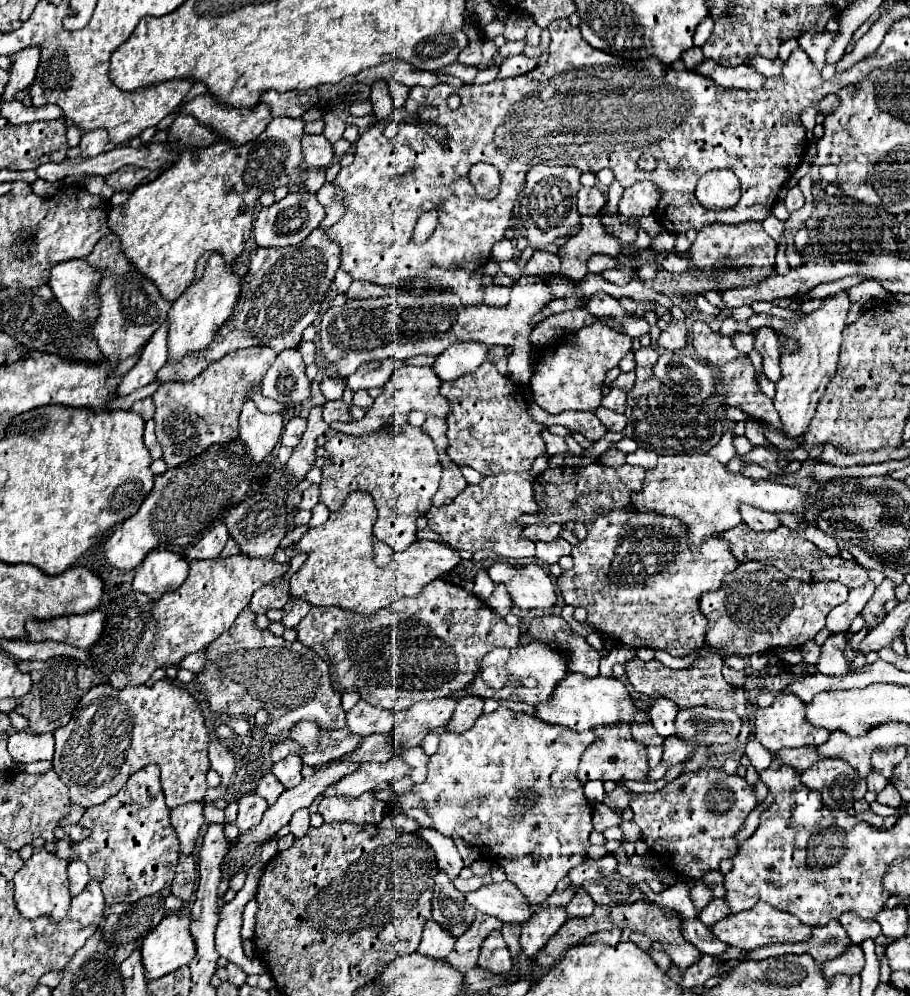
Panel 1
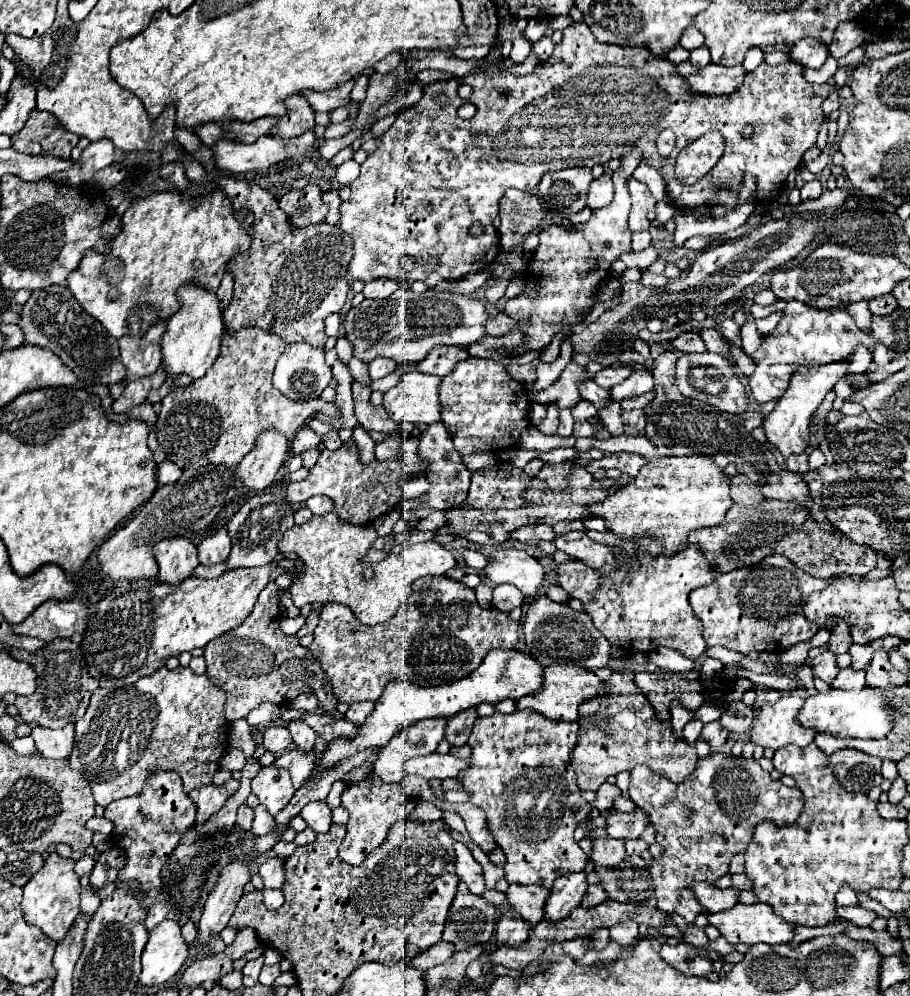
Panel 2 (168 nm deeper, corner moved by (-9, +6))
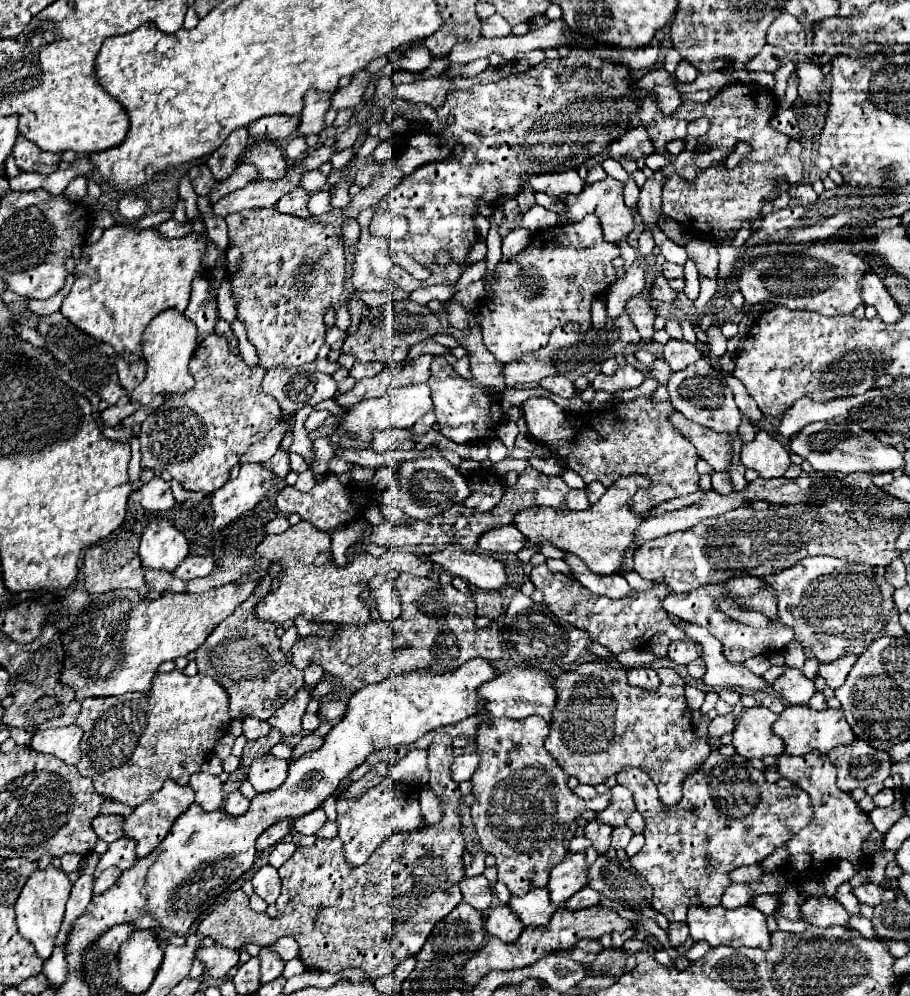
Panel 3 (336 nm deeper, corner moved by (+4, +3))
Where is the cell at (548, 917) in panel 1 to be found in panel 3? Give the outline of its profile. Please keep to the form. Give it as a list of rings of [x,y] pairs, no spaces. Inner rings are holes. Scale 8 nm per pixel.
[[[568,852],[568,856],[556,864],[550,872],[550,898],[554,904],[568,900],[578,890],[582,890],[588,882],[588,864],[586,852]]]

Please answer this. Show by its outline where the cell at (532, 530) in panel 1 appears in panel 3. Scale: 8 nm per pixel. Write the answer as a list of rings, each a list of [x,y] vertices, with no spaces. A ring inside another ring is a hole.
[[[512,524],[484,532],[484,536],[480,536],[476,546],[478,552],[504,552],[504,554],[516,554],[522,548],[524,548],[524,534]]]

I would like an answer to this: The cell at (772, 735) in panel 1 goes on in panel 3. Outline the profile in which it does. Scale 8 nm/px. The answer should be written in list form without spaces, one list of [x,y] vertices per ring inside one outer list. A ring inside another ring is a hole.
[[[764,706],[744,708],[732,732],[732,744],[736,752],[746,760],[780,756],[784,752],[784,742],[772,732],[772,724],[776,720],[778,720],[778,714],[770,712]]]

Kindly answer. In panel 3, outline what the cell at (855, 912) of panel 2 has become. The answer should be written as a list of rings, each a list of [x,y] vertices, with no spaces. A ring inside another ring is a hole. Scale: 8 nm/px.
[[[808,898],[806,904],[804,904],[804,916],[802,920],[812,924],[812,926],[822,926],[822,928],[828,928],[828,926],[836,926],[836,924],[842,924],[846,926],[848,924],[848,912],[842,908],[842,904],[834,898]]]

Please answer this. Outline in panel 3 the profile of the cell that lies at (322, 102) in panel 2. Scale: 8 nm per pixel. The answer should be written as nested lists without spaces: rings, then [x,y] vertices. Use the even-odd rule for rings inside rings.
[[[360,70],[346,88],[336,92],[336,96],[332,98],[332,108],[342,110],[342,108],[358,106],[362,102],[362,98],[364,98],[364,92],[366,92],[370,80],[372,80],[370,72],[368,70]]]

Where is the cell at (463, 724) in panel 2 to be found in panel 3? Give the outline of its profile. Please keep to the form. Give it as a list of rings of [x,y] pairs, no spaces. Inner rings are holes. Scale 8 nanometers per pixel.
[[[436,734],[432,746],[428,748],[428,766],[430,766],[430,782],[428,786],[436,792],[444,806],[444,818],[438,824],[432,824],[424,830],[392,834],[362,866],[352,866],[344,860],[344,844],[340,838],[332,840],[316,840],[314,846],[296,848],[296,852],[282,864],[280,880],[282,894],[278,896],[278,918],[270,918],[266,914],[258,914],[248,906],[248,898],[242,890],[234,890],[224,902],[216,904],[212,912],[200,922],[198,936],[200,940],[210,936],[216,944],[222,944],[232,950],[240,950],[244,944],[252,942],[258,946],[268,946],[276,938],[292,936],[300,946],[300,960],[308,970],[320,972],[340,972],[348,966],[360,966],[368,972],[370,980],[386,976],[394,966],[404,962],[408,956],[414,956],[424,946],[436,922],[440,922],[456,904],[462,902],[462,892],[458,882],[464,876],[462,854],[466,850],[464,836],[460,826],[460,790],[458,784],[450,776],[454,754],[452,740],[446,734]]]

